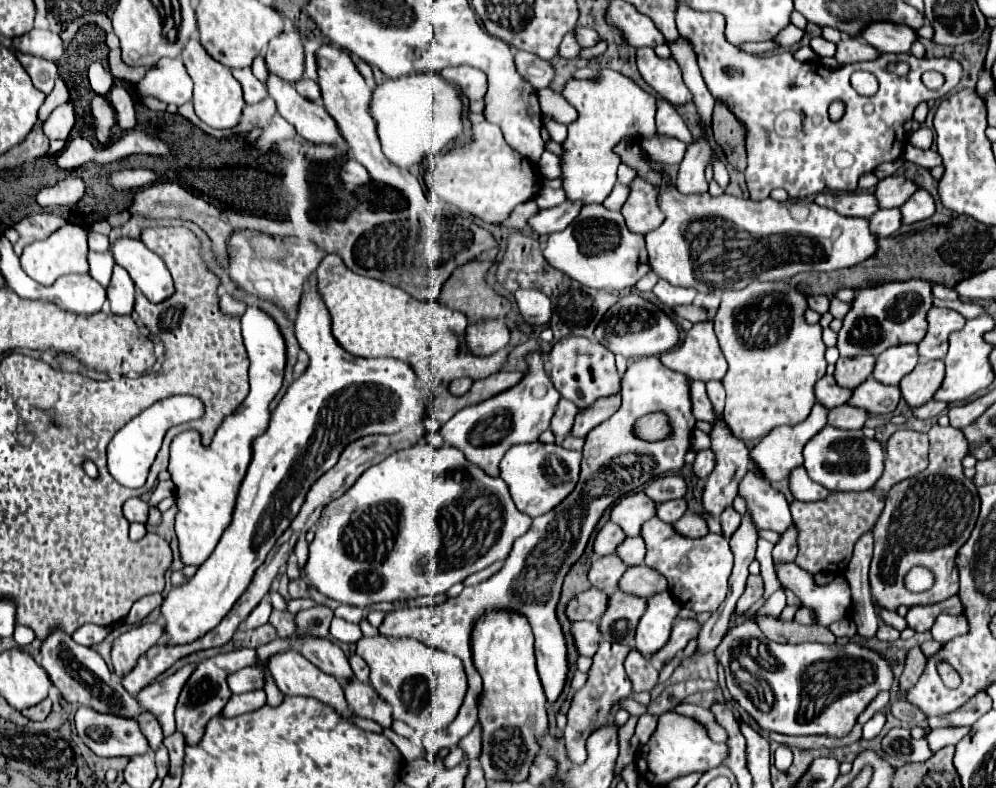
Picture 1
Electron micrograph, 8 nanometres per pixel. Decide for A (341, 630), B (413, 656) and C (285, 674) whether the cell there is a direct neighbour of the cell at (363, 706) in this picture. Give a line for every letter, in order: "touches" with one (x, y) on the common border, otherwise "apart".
A: apart
B: touches (382, 698)
C: touches (345, 698)

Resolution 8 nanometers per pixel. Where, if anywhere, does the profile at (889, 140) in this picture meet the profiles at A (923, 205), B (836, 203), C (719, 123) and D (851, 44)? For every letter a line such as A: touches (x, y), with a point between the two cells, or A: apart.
A: apart
B: touches (836, 191)
C: touches (743, 127)
D: touches (860, 61)

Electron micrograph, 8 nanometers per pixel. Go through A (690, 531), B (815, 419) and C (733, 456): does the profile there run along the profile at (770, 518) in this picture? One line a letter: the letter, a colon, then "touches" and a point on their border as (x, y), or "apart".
A: apart
B: touches (762, 478)
C: touches (741, 479)

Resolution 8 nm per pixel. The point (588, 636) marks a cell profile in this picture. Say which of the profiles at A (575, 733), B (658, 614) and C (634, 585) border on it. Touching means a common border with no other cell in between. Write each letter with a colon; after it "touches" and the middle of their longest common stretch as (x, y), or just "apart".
A: touches (597, 648)
B: apart
C: apart

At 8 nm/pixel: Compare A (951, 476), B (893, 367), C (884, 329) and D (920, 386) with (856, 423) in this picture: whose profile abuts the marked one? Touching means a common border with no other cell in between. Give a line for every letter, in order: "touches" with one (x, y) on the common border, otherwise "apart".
A: apart
B: apart
C: apart
D: apart

